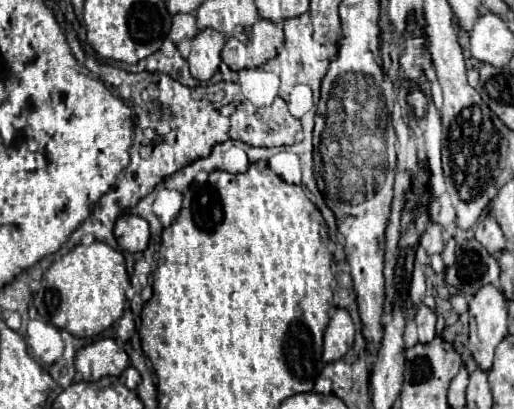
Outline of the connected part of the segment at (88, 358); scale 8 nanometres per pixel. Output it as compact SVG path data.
M98 339L82 347L76 355L76 369L84 381L98 381L108 375L118 377L128 365L130 359L126 351L118 347L114 339Z

